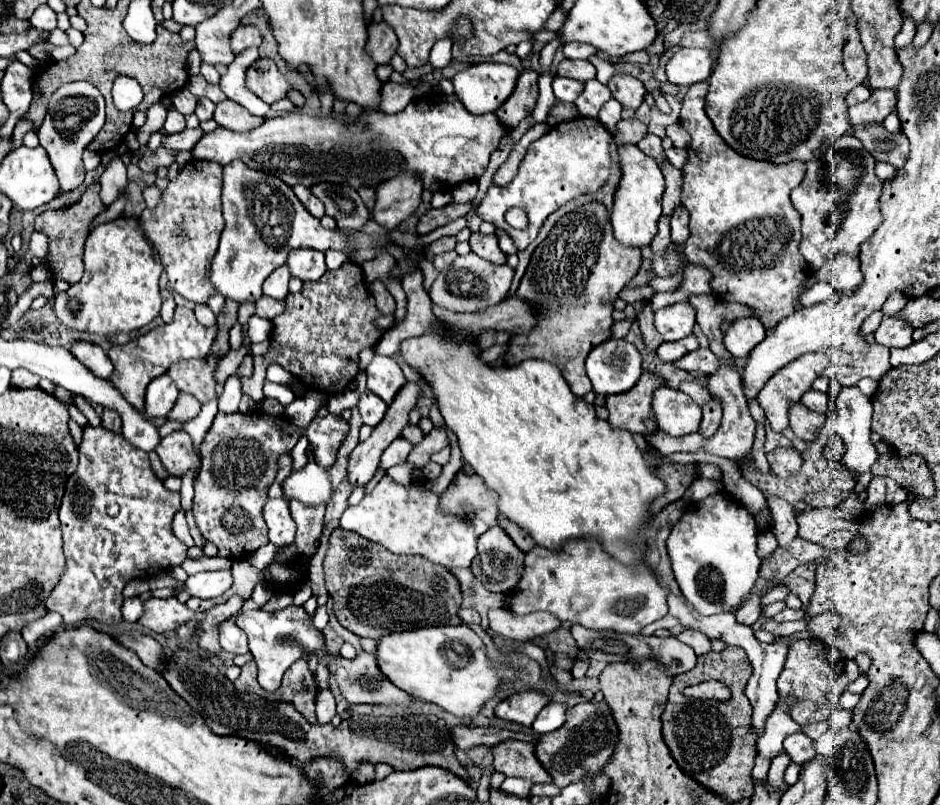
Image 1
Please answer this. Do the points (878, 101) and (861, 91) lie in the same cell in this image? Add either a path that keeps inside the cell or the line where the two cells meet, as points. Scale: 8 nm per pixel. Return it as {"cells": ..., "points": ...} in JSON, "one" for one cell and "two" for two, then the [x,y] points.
{"cells":"two","points":[[849,107],[857,105],[861,102],[865,102],[865,100],[868,100],[869,96],[871,95],[871,89]]}

